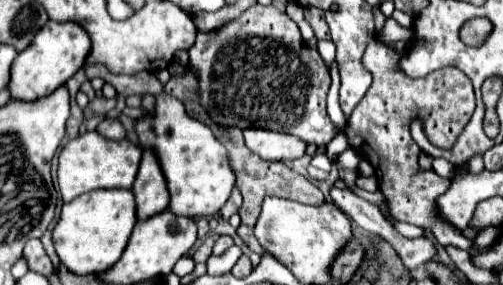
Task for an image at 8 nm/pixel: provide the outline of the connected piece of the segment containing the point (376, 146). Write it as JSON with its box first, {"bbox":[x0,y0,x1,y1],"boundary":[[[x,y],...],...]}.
{"bbox":[346,39,474,251],"boundary":[[[376,39],[370,41],[362,63],[372,74],[373,80],[366,97],[356,105],[346,125],[346,135],[350,139],[352,149],[372,161],[380,191],[388,199],[394,219],[418,227],[430,227],[440,245],[454,245],[458,249],[470,251],[472,241],[466,239],[452,225],[444,223],[436,213],[436,197],[450,187],[450,179],[440,177],[434,171],[418,169],[420,149],[418,145],[414,145],[408,125],[416,117],[421,118],[429,141],[437,147],[450,149],[474,113],[472,83],[464,73],[460,73],[460,69],[452,67],[434,71],[432,75],[422,79],[410,79],[398,67],[400,53]]]}

